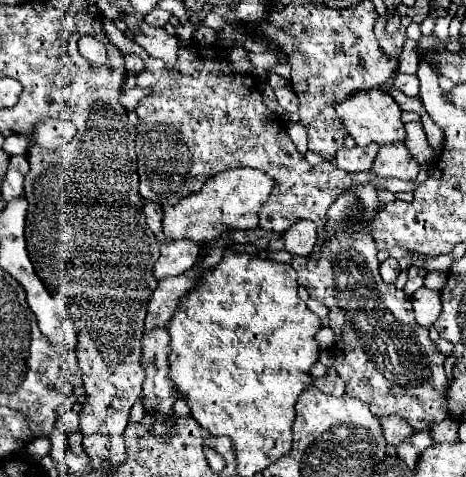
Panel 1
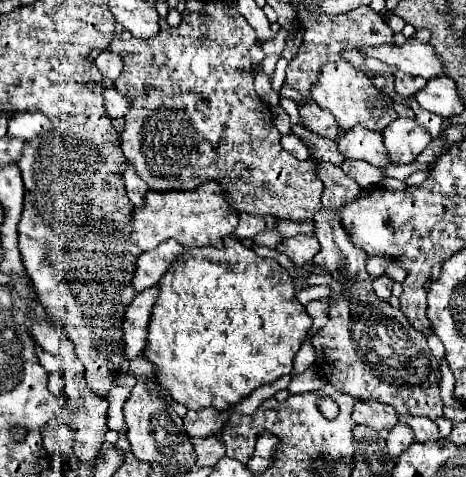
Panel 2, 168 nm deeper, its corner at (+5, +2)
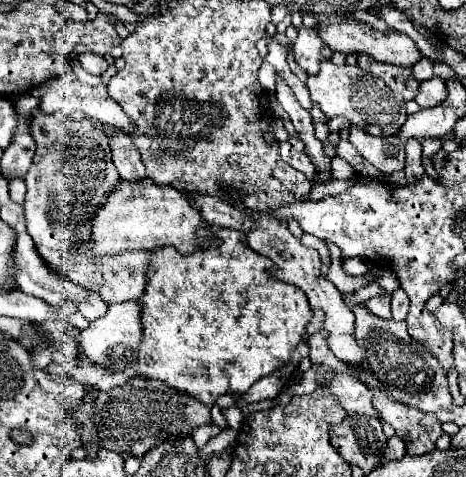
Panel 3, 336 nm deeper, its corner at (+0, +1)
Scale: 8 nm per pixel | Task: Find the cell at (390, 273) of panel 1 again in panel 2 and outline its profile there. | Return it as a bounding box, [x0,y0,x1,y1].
[372,275,394,301]

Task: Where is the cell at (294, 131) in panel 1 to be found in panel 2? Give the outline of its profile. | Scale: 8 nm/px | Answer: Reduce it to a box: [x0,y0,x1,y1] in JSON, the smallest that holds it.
[280,133,310,159]

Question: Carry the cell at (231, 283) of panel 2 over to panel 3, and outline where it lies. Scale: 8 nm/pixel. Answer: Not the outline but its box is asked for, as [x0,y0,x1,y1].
[131,226,313,404]

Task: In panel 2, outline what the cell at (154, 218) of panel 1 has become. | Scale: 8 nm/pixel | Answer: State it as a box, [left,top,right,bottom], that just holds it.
[124,165,148,209]

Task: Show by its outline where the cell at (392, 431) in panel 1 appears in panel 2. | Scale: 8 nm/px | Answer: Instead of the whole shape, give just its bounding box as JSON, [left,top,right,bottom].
[352,401,398,431]

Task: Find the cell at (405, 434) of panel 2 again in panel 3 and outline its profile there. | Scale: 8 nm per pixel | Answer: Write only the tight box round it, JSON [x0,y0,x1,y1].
[385,436,405,460]

